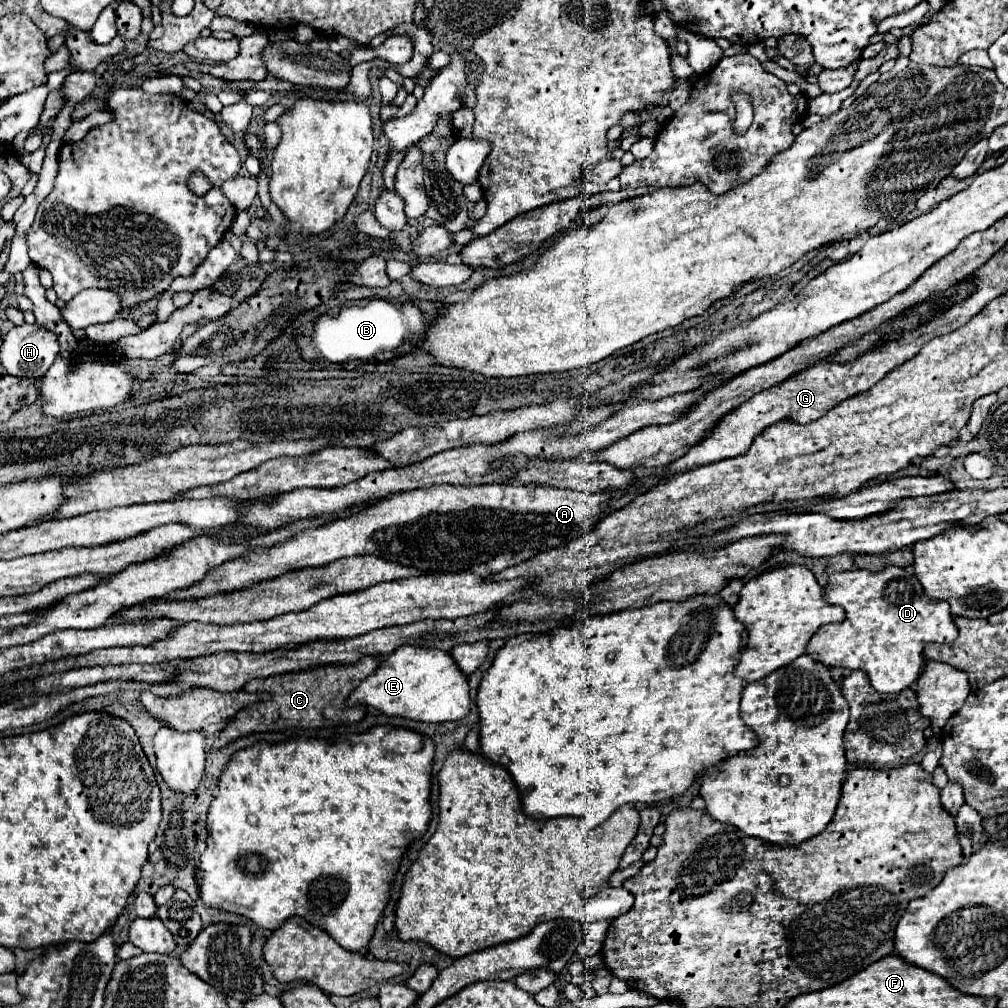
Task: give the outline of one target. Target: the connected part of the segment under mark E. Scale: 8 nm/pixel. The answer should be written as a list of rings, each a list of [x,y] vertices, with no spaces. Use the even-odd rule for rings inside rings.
[[[409,645],[383,657],[379,667],[361,681],[347,699],[349,707],[365,705],[387,717],[407,717],[423,723],[457,721],[469,713],[469,703],[467,677],[447,653],[435,649],[409,649]]]

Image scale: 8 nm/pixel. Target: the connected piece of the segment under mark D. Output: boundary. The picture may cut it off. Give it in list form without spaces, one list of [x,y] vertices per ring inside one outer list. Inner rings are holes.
[[[889,567],[881,573],[871,573],[865,569],[831,573],[829,583],[823,587],[823,597],[831,605],[841,605],[845,609],[845,621],[821,627],[807,643],[807,655],[827,667],[861,669],[869,675],[869,681],[879,693],[899,693],[907,689],[923,671],[923,647],[927,643],[951,643],[957,637],[957,627],[949,613],[947,601],[935,601],[923,593],[917,577],[893,577],[893,571],[905,571],[899,567]]]

